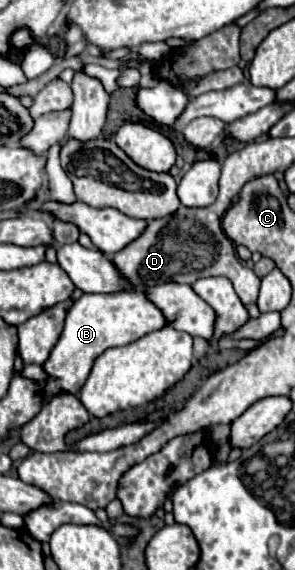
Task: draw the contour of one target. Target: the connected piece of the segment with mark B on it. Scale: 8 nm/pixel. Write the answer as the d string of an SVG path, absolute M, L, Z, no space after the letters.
M134 290L116 294L82 294L82 298L70 306L60 340L44 362L44 372L48 378L42 382L38 392L44 398L44 404L62 392L78 394L92 370L94 360L106 348L130 344L132 340L138 340L156 328L164 328L164 324L166 320L162 312L142 292Z

